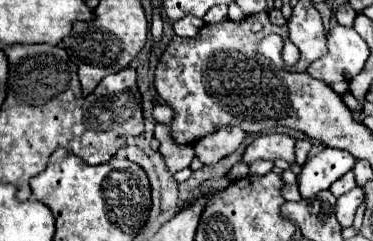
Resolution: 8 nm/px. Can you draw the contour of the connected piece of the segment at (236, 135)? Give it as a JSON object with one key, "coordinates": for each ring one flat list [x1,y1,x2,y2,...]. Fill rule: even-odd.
{"coordinates":[[225,126,199,140,195,144,195,152,203,164,217,164,221,158,233,154,243,140,245,140,245,132,241,128]]}

